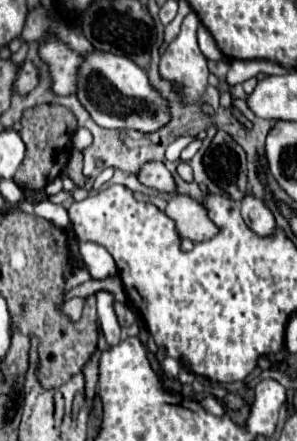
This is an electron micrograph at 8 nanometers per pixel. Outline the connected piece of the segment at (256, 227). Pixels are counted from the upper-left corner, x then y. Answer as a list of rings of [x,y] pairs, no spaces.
[[[246,195],[242,199],[242,219],[260,237],[272,237],[276,231],[272,211],[266,207],[262,199],[254,199],[252,195]]]

